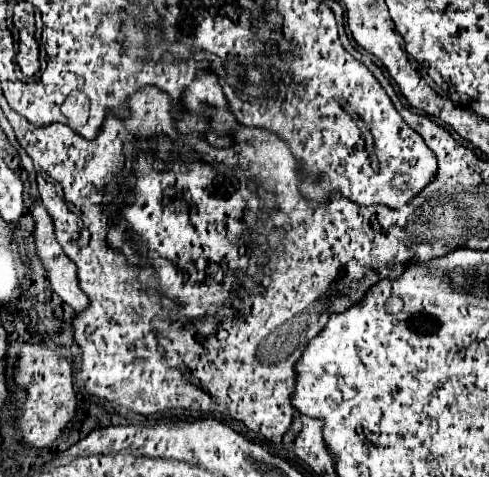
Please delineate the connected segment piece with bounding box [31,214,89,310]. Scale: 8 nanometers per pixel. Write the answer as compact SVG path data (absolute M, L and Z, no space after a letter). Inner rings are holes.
M31 214L35 220L35 246L45 268L49 286L63 302L73 310L83 310L87 306L87 296L77 286L77 266L63 254L57 238L53 234L53 224L49 214Z

